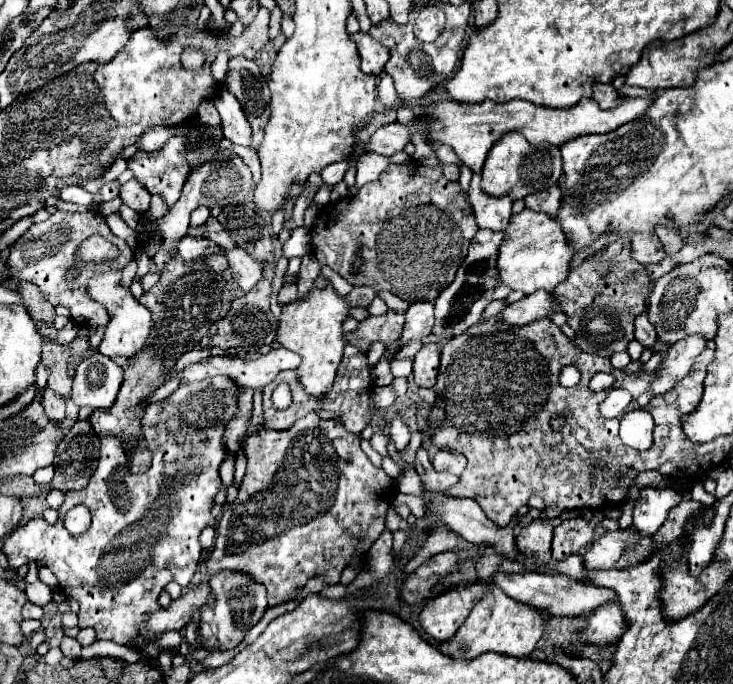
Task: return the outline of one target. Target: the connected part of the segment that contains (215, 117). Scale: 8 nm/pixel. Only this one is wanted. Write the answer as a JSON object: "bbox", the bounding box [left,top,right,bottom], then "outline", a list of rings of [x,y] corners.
{"bbox":[196,100,221,126],"outline":[[[204,100],[197,109],[196,114],[199,122],[210,126],[220,126],[221,118],[212,100]]]}

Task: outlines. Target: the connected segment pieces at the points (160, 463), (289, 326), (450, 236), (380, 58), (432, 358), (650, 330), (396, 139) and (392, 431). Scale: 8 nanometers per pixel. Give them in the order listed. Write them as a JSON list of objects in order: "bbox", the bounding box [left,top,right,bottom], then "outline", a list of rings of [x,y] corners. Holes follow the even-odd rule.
[{"bbox":[3,376,239,642],"outline":[[[217,376],[213,380],[181,384],[167,400],[147,406],[141,422],[153,462],[145,474],[133,476],[129,472],[127,454],[115,436],[101,438],[101,456],[89,486],[79,492],[65,494],[65,502],[59,508],[57,540],[55,526],[49,526],[43,518],[33,518],[25,526],[15,528],[11,536],[3,540],[3,552],[9,558],[9,570],[17,570],[29,560],[45,558],[45,566],[57,576],[65,596],[75,598],[81,606],[79,628],[93,628],[97,632],[97,640],[129,642],[141,624],[145,624],[147,616],[159,608],[157,598],[165,584],[177,580],[177,584],[187,586],[197,572],[197,564],[201,560],[199,534],[203,528],[217,524],[211,516],[211,508],[213,496],[221,488],[219,466],[225,460],[225,446],[221,438],[227,420],[237,410],[237,390],[239,388],[233,384],[233,380]],[[77,504],[89,508],[91,526],[83,534],[71,536],[61,520]]]},{"bbox":[277,286,349,398],"outline":[[[327,286],[323,290],[313,288],[307,300],[297,300],[295,304],[283,306],[277,340],[283,348],[301,356],[297,378],[309,396],[321,398],[333,386],[337,364],[341,362],[345,346],[345,332],[341,326],[347,318],[347,310],[349,306],[345,302],[345,296],[339,296],[333,286]]]},{"bbox":[311,162,479,304],"outline":[[[409,162],[409,164],[389,164],[389,168],[387,168],[375,182],[369,182],[369,184],[365,184],[363,188],[359,188],[357,196],[353,196],[351,200],[349,200],[349,198],[343,198],[343,200],[337,200],[337,202],[327,204],[327,206],[321,210],[321,214],[319,214],[317,222],[315,222],[315,226],[311,228],[311,236],[313,236],[313,256],[317,258],[319,266],[329,266],[329,268],[333,268],[333,270],[339,272],[351,286],[373,286],[377,292],[379,292],[379,290],[389,290],[389,292],[393,292],[395,296],[399,296],[401,300],[413,304],[413,302],[423,302],[423,300],[435,300],[435,298],[453,282],[455,272],[457,272],[457,268],[461,266],[461,262],[465,260],[467,248],[469,248],[469,244],[471,244],[471,240],[473,240],[473,236],[475,236],[477,230],[479,230],[479,228],[477,228],[477,222],[473,220],[473,210],[471,210],[471,206],[469,206],[469,202],[467,202],[467,196],[461,192],[459,182],[447,182],[445,176],[443,176],[443,172],[441,172],[441,168],[429,168],[429,166],[423,166],[423,164],[417,164],[417,162]],[[359,242],[361,242],[361,246],[363,246],[365,250],[369,250],[369,252],[363,252],[363,254],[361,254],[361,256],[363,256],[363,268],[361,268],[359,274],[353,274],[353,272],[351,272],[351,264],[353,264],[353,258],[355,258],[355,254],[357,254],[357,250],[359,250]]]},{"bbox":[353,32,389,76],"outline":[[[357,32],[353,36],[357,50],[359,50],[359,58],[361,58],[361,72],[371,74],[371,76],[381,76],[385,62],[389,60],[389,52],[387,48],[383,48],[381,44],[377,44],[369,34],[361,34]]]},{"bbox":[413,344,439,388],"outline":[[[425,344],[415,354],[415,364],[413,364],[415,384],[421,388],[433,388],[437,382],[437,372],[439,372],[439,346]]]},{"bbox":[635,312,657,348],"outline":[[[647,312],[635,320],[635,340],[641,342],[645,348],[653,348],[657,342],[657,334],[653,324],[649,324],[647,320]]]},{"bbox":[365,124,409,156],"outline":[[[387,124],[381,126],[373,136],[371,142],[365,144],[365,150],[373,150],[381,156],[393,156],[395,152],[401,152],[405,148],[405,144],[409,142],[409,128],[403,124]]]},{"bbox":[387,414,411,450],"outline":[[[395,414],[395,416],[393,416],[393,420],[389,422],[389,428],[387,428],[387,432],[389,432],[389,436],[395,440],[395,446],[397,446],[397,450],[403,450],[403,448],[409,444],[409,438],[411,438],[411,434],[409,434],[409,430],[407,430],[407,424],[401,420],[401,416],[399,416],[399,414]]]}]

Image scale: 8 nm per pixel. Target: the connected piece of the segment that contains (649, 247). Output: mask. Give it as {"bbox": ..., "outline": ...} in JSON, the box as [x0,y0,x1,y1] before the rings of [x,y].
{"bbox":[631,234,665,266],"outline":[[[637,234],[637,236],[633,236],[631,254],[643,266],[659,264],[665,258],[663,244],[659,242],[659,238],[655,234]]]}

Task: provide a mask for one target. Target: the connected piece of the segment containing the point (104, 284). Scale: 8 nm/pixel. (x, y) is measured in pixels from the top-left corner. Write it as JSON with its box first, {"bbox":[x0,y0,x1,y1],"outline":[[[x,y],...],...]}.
{"bbox":[87,270,151,358],"outline":[[[121,270],[95,274],[87,284],[87,296],[91,300],[99,302],[101,306],[105,306],[109,316],[111,316],[111,320],[105,328],[105,338],[99,344],[99,352],[109,356],[109,358],[115,358],[115,356],[131,358],[131,356],[135,356],[145,346],[145,340],[149,338],[151,312],[143,304],[139,304],[139,300],[133,298],[133,294],[127,286],[121,284]]]}

